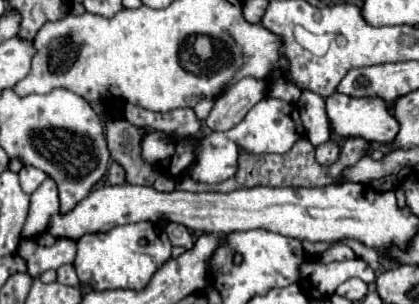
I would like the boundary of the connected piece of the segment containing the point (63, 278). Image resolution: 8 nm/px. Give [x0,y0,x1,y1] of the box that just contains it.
[58,264,78,286]

